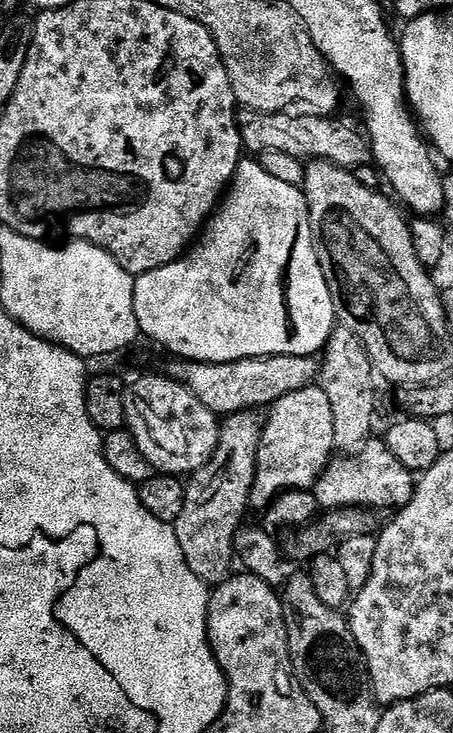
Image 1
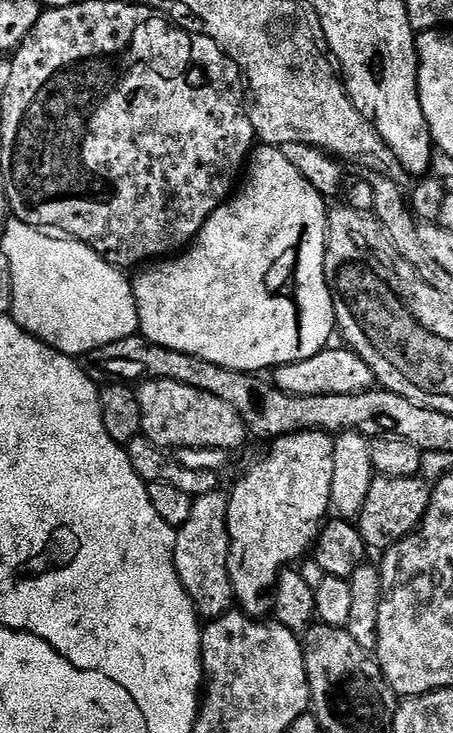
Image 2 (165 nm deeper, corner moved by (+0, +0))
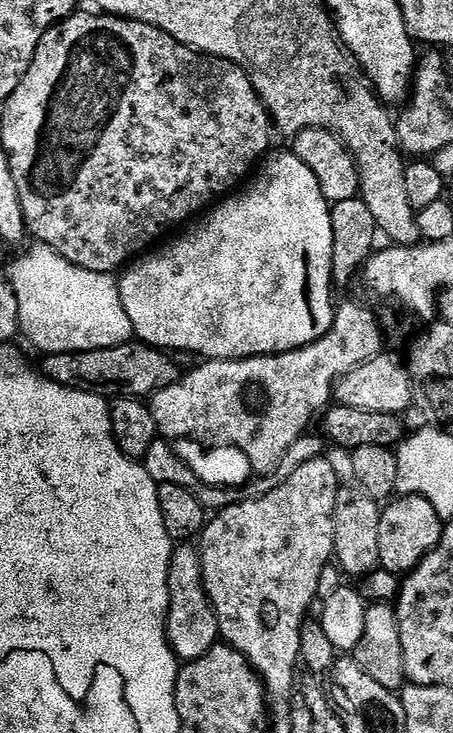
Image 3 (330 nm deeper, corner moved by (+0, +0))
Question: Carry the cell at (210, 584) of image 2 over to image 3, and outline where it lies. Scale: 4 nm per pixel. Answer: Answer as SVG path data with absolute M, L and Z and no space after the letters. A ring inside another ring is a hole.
M184 542L172 549L168 593L168 645L172 647L177 661L202 658L220 640L220 627L204 589L199 551L191 543Z

